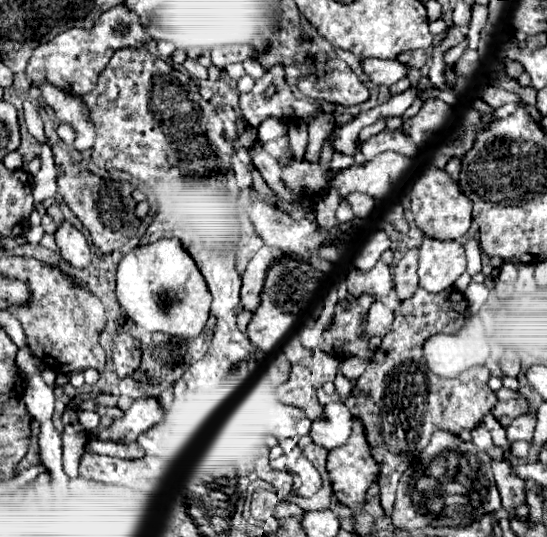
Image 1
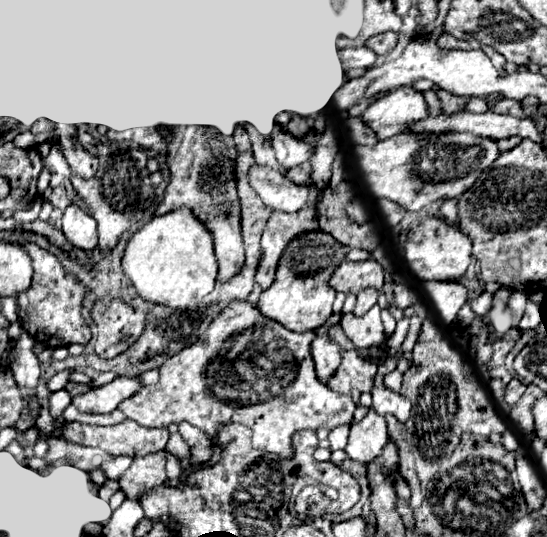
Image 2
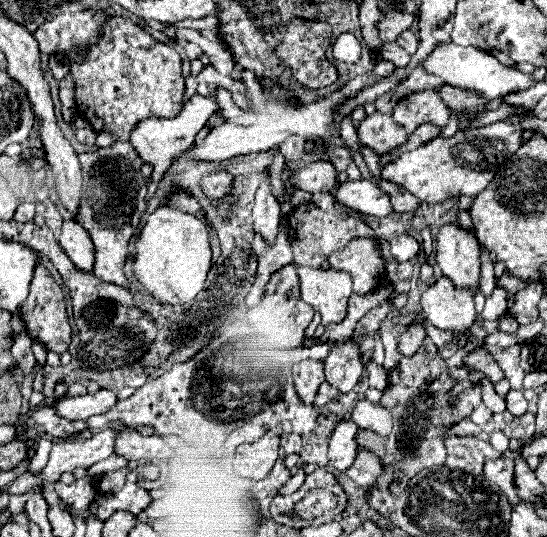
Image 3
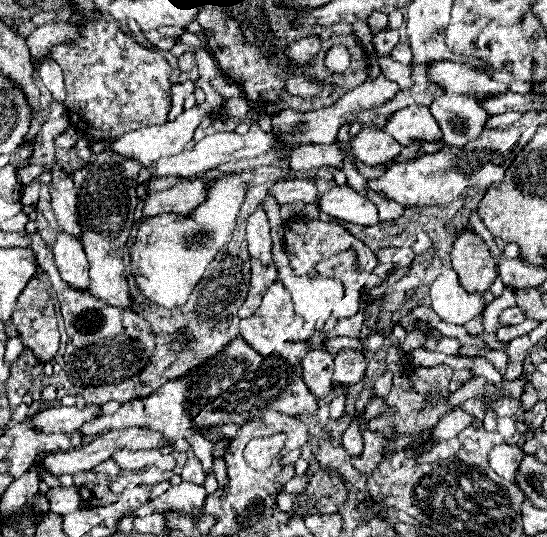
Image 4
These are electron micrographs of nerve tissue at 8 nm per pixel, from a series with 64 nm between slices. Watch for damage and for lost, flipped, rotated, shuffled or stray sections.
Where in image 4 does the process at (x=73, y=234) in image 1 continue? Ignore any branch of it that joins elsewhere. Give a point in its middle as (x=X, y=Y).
(x=72, y=260)

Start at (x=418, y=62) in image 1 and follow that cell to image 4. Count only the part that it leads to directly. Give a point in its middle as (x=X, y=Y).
(x=403, y=54)

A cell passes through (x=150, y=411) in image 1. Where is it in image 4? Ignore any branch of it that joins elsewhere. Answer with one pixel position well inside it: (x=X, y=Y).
(x=55, y=420)

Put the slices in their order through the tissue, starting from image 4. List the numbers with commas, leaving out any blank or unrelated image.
4, 3, 2, 1

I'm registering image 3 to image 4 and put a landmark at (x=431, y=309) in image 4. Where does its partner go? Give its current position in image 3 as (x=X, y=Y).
(x=421, y=318)

